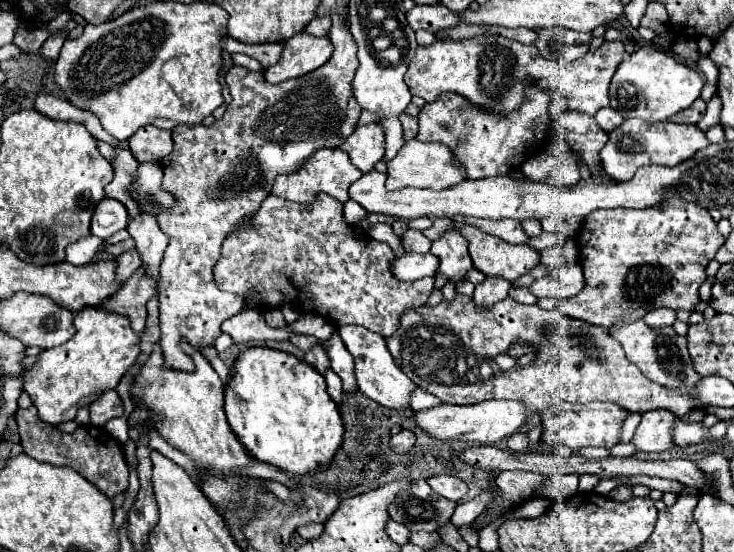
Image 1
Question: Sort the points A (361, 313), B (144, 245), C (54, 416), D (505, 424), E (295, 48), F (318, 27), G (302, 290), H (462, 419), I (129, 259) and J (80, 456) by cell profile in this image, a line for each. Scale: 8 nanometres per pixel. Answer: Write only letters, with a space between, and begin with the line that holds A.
A G
B
C
D H
E
F
I
J

